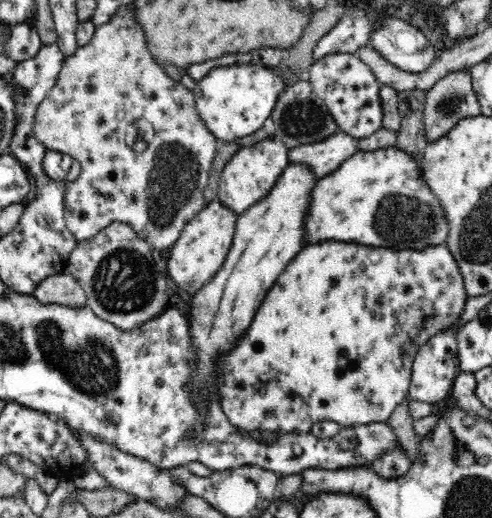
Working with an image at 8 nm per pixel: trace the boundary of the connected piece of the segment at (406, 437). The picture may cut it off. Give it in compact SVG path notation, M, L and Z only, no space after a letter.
M410 398L402 401L384 423L390 428L390 431L396 437L396 441L406 449L410 460L413 462L417 455L417 447L421 438L414 435L412 429L413 420L410 418L408 409L409 402Z

